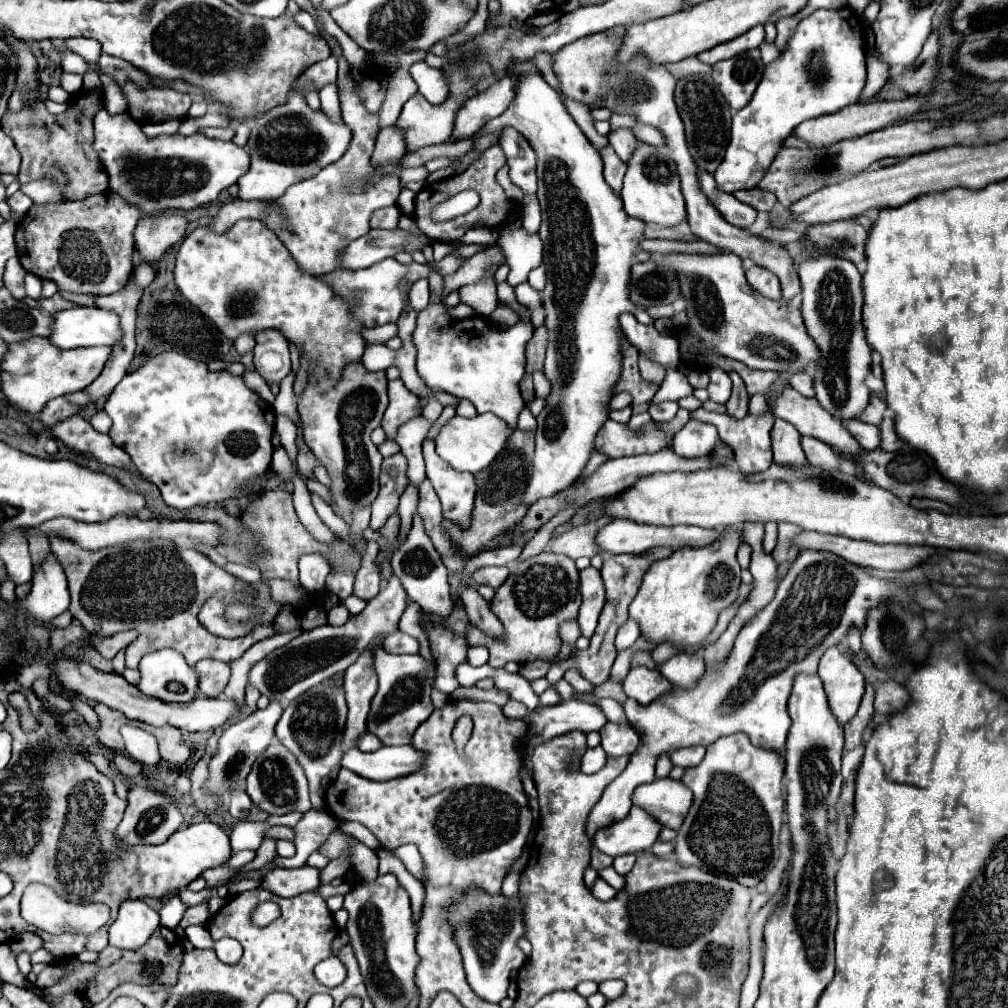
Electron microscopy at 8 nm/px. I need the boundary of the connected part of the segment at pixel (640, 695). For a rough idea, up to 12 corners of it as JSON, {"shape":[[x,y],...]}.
{"shape":[[631,667],[627,697],[649,705],[671,689],[659,671]]}

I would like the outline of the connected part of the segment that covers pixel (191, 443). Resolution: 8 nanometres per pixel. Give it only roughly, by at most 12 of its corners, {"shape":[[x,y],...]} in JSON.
{"shape":[[183,353],[127,373],[111,439],[167,505],[243,497],[275,413]]}

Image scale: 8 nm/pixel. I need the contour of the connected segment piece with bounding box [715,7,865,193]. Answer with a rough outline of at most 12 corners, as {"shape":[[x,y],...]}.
{"shape":[[805,17],[763,71],[715,171],[753,189],[805,119],[857,103],[863,23]]}

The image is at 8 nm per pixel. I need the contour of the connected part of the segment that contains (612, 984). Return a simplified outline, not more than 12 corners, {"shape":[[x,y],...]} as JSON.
{"shape":[[603,981],[599,985],[607,999],[619,997],[623,981]]}

